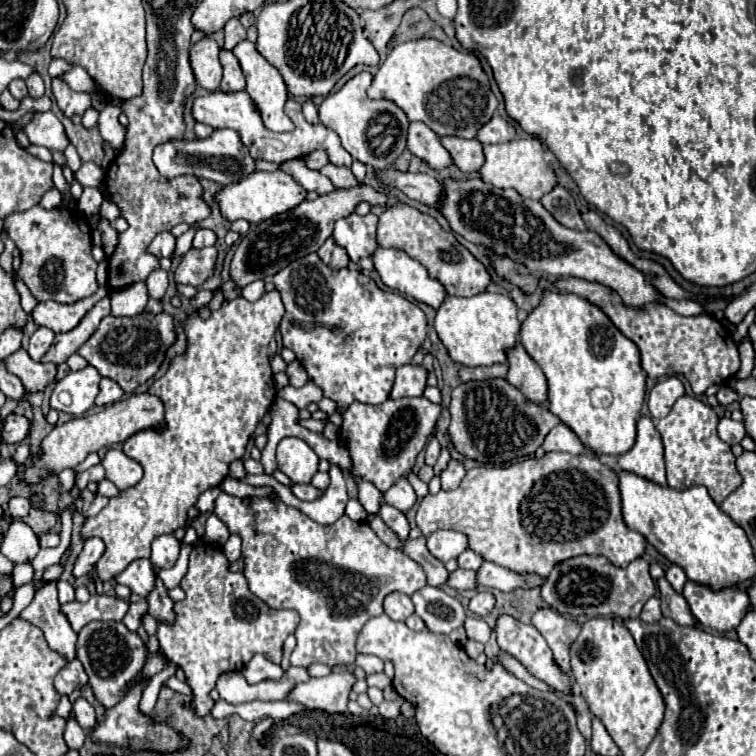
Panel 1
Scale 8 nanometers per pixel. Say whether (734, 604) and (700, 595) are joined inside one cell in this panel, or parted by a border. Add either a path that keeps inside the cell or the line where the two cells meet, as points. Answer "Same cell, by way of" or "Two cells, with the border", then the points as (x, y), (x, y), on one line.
Same cell, by way of (717, 604)

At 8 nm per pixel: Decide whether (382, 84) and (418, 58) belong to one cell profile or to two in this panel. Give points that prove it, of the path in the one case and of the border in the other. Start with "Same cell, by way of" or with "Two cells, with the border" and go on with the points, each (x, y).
Same cell, by way of (383, 86)

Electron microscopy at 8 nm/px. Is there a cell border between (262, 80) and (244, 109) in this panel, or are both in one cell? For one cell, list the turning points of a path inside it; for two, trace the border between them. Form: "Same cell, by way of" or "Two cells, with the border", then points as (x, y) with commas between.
Two cells, with the border (245, 90), (252, 97), (253, 103), (256, 103), (264, 126), (272, 132), (277, 132)

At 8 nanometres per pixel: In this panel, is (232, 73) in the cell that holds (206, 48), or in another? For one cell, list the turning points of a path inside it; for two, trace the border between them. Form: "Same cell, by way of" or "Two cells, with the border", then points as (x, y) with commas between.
Two cells, with the border (219, 89), (223, 76), (223, 68), (220, 64), (219, 59), (221, 49)

